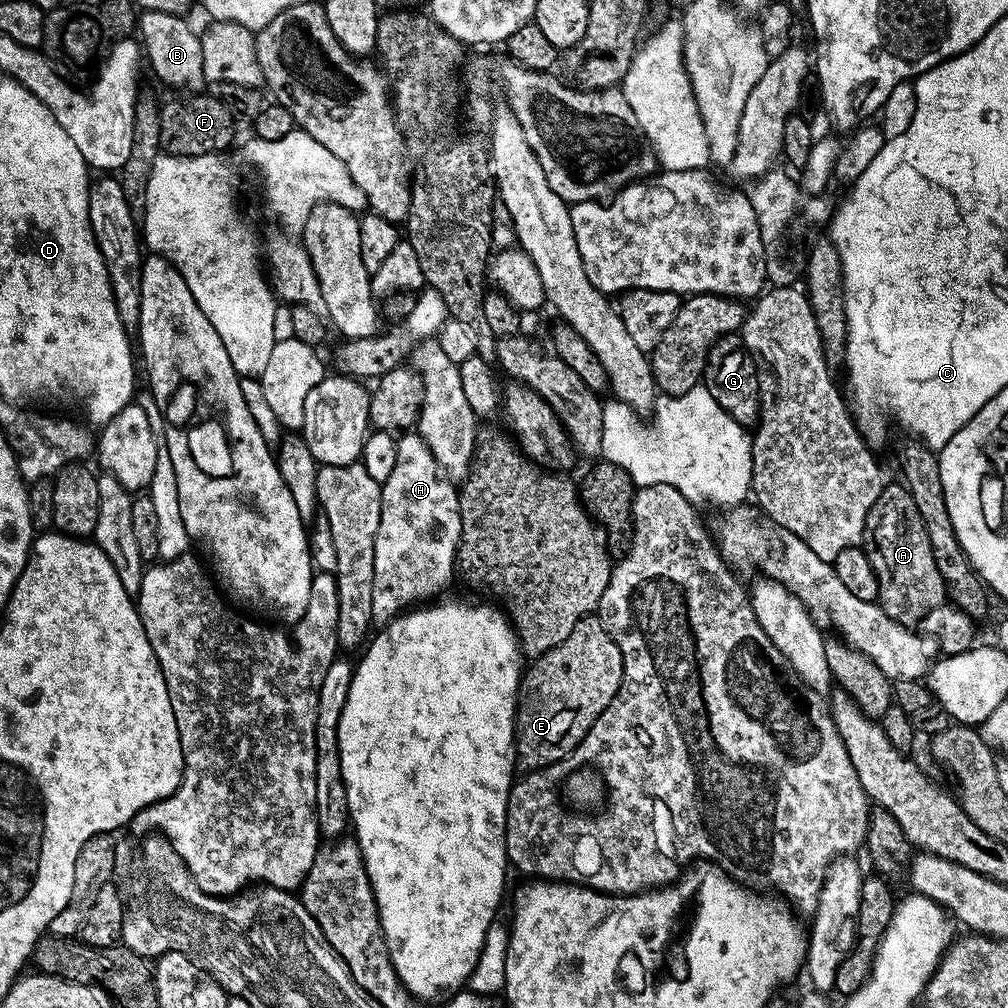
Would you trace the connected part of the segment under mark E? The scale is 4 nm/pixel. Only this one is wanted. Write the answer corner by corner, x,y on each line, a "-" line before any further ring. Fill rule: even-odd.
596,614
584,616
574,626
574,630
570,630
570,638
558,642
558,646
554,646
554,650
546,650
546,654
535,657
529,664
532,665
529,668
527,665
520,682
520,693
516,696
516,762
521,769
524,767
525,773
537,772
539,768
545,768
551,764
557,764
559,760
565,760
580,745
582,738
586,738
590,726
594,726
594,722
600,717
602,710
606,710
606,706
610,706
614,694
618,694
618,686
622,682
622,670
624,669
622,650
618,650
614,638
610,638
606,626

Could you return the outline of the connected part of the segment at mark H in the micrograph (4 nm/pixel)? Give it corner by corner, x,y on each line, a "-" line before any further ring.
416,432
403,433
398,439
390,477
381,485
382,514
374,542
372,621
383,626
402,611
439,597
456,572
456,552
461,538
460,497
457,485
446,475
429,447

